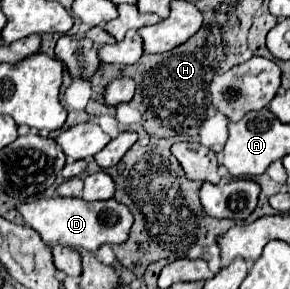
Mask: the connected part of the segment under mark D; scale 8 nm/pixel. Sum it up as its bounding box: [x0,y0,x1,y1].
[17,198,133,250]

